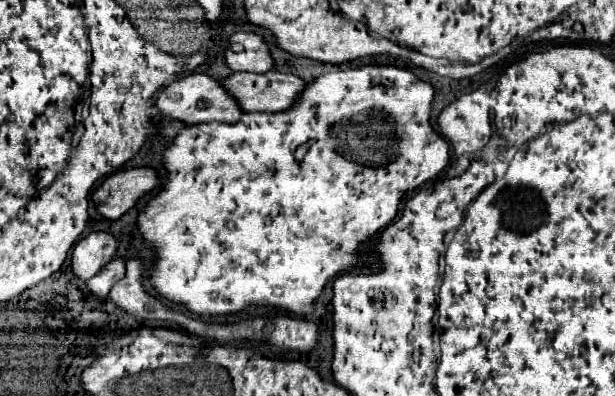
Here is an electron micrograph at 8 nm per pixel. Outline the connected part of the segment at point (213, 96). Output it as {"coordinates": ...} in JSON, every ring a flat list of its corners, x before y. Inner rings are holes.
{"coordinates":[[192,74,192,76,186,76,182,80,172,82,168,88,164,88,160,92,156,106,158,106,160,114,188,122,188,124,214,122,214,120,236,124,236,122,240,122,240,118,244,114,244,110,236,102,236,98,230,96,230,92,224,86,220,86,220,80,212,78,208,74]]}

